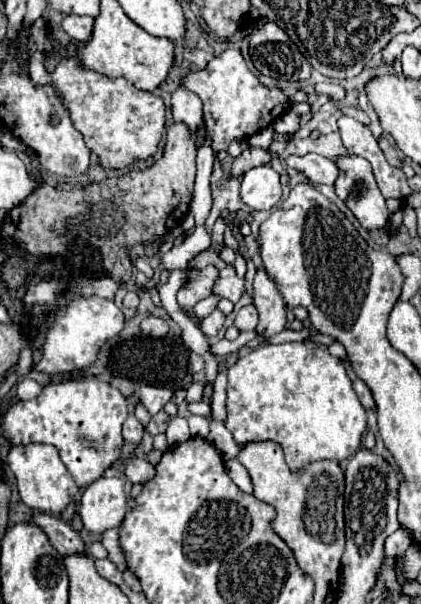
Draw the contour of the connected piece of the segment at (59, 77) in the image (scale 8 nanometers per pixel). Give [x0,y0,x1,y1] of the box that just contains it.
[28,42,166,170]

